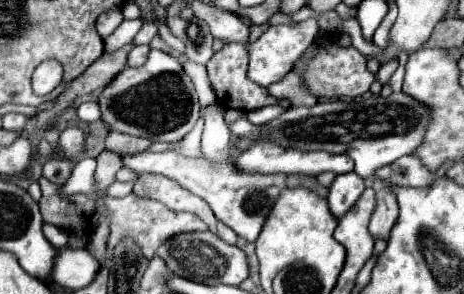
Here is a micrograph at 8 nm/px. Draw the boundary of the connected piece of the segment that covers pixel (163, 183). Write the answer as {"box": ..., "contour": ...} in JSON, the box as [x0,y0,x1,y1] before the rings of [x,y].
{"box":[133,174,217,232],"contour":[[[141,174],[139,180],[135,182],[133,192],[145,198],[155,198],[175,212],[195,212],[199,218],[203,218],[209,224],[213,232],[217,232],[215,216],[207,206],[207,202],[203,202],[203,198],[179,186],[175,180],[169,180],[159,174]]]}

